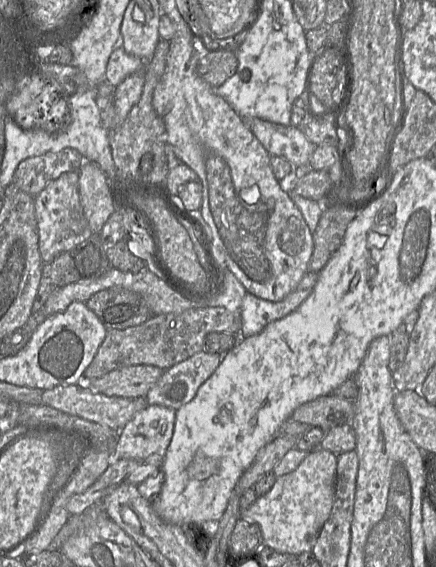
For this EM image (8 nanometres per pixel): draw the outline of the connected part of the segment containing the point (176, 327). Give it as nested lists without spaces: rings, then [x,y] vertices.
[[[195,306],[181,313],[152,315],[146,322],[122,330],[107,330],[95,357],[84,371],[81,383],[87,385],[107,373],[128,366],[150,365],[166,370],[201,352],[209,333],[227,333],[240,337],[239,311],[221,307]]]

